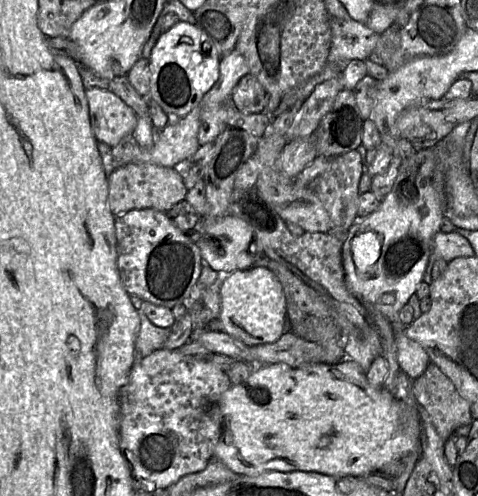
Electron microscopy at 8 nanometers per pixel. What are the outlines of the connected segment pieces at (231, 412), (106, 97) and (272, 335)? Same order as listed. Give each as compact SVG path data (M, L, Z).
M345 358L336 364L253 366L246 382L231 385L220 397L222 433L214 457L238 475L265 472L315 472L329 476L364 476L420 450L421 423L416 405L408 405L385 387L370 385L367 372Z
M98 87L86 89L85 93L97 142L114 147L123 137L133 133L137 116L118 96Z
M268 267L225 274L219 286L219 320L224 332L246 346L275 343L287 331L286 299L281 283Z

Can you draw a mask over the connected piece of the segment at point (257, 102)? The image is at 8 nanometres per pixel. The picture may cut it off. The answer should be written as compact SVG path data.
M250 73L240 79L231 95L231 101L237 110L250 114L264 112L268 100L269 94Z

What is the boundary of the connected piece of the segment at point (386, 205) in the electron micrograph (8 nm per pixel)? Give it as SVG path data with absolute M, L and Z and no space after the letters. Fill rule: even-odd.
M442 173L442 180L441 180L441 183L440 183L438 188L433 188L431 185L423 185L423 180L422 180L422 185L419 185L418 182L415 179L410 179L410 177L405 177L404 180L402 180L400 183L394 184L392 190L382 199L380 206L378 207L378 209L375 212L373 212L372 214L370 214L369 216L367 216L365 218L358 219L351 226L351 228L348 231L347 237L344 240L344 242L342 244L342 247L341 247L342 266L343 266L344 275L345 275L345 283L346 283L346 286L347 286L348 290L351 292L352 295L354 295L363 304L363 306L365 307L366 310L367 309L377 309L378 311L380 311L390 321L390 323L391 323L391 325L393 327L393 330L395 332L394 339L395 339L395 345L396 345L396 349L397 349L397 360L398 360L398 363L399 363L399 367L400 367L401 371L403 371L406 375L408 375L412 380L418 378L419 376L421 376L424 373L424 371L426 370L426 368L429 365L429 363L431 362L431 360L430 360L428 354L426 353L426 351L424 350L424 348L419 343L417 343L416 341L408 338L404 334L404 329L406 327L400 322L399 313L400 313L400 310L402 309L402 307L406 303L408 303L410 297L415 295L415 292L416 292L416 289L417 289L418 285L423 281L423 277L424 277L424 274L425 274L425 271L426 271L426 268L427 268L429 257L430 257L430 255L431 255L431 253L433 251L433 247L434 247L434 236L438 232L441 232L441 230L440 230L441 225L442 225L442 222L445 219L445 217L447 217L447 209L446 209L446 204L445 204L445 174Z

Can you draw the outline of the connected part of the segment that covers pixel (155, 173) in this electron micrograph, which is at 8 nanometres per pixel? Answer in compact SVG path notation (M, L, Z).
M132 162L115 168L108 176L108 203L115 217L135 209L154 209L166 212L185 200L186 193L182 168Z

